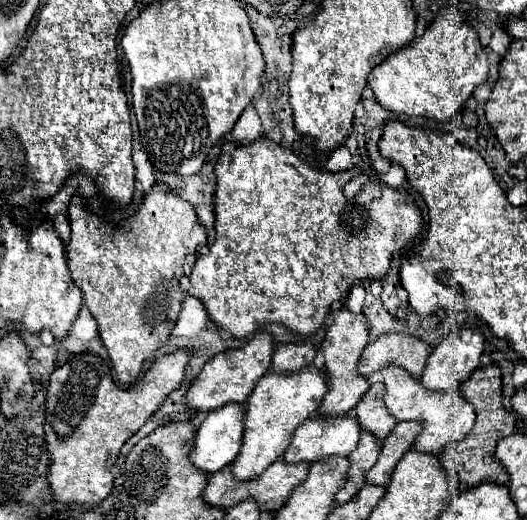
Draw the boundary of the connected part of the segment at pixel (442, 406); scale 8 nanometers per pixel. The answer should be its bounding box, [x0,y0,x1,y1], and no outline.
[381,366,475,454]

